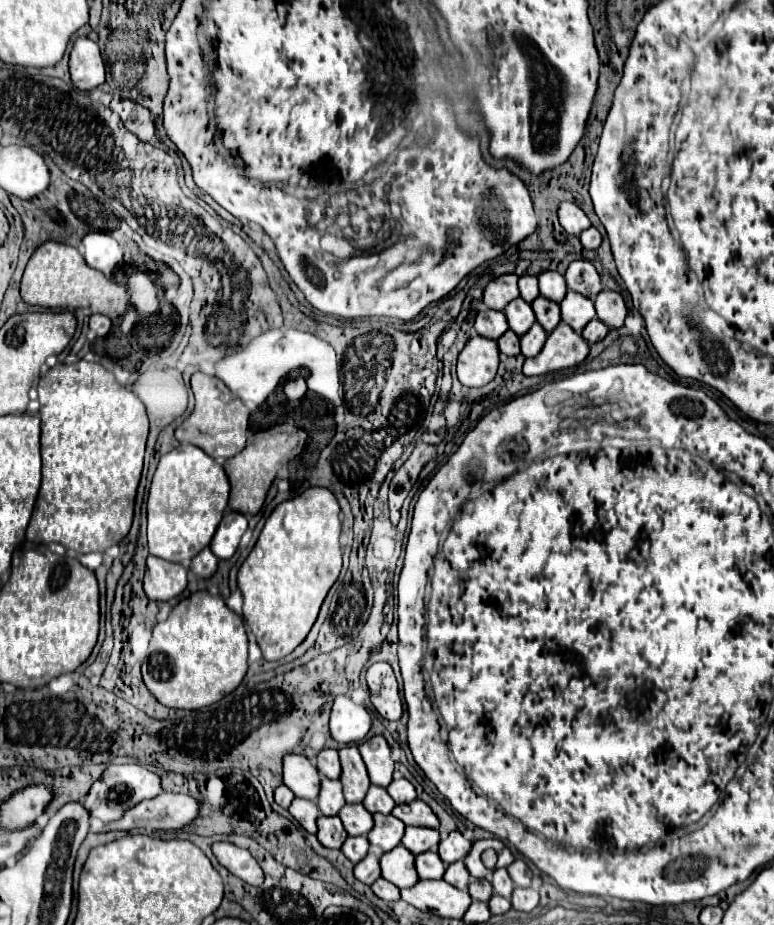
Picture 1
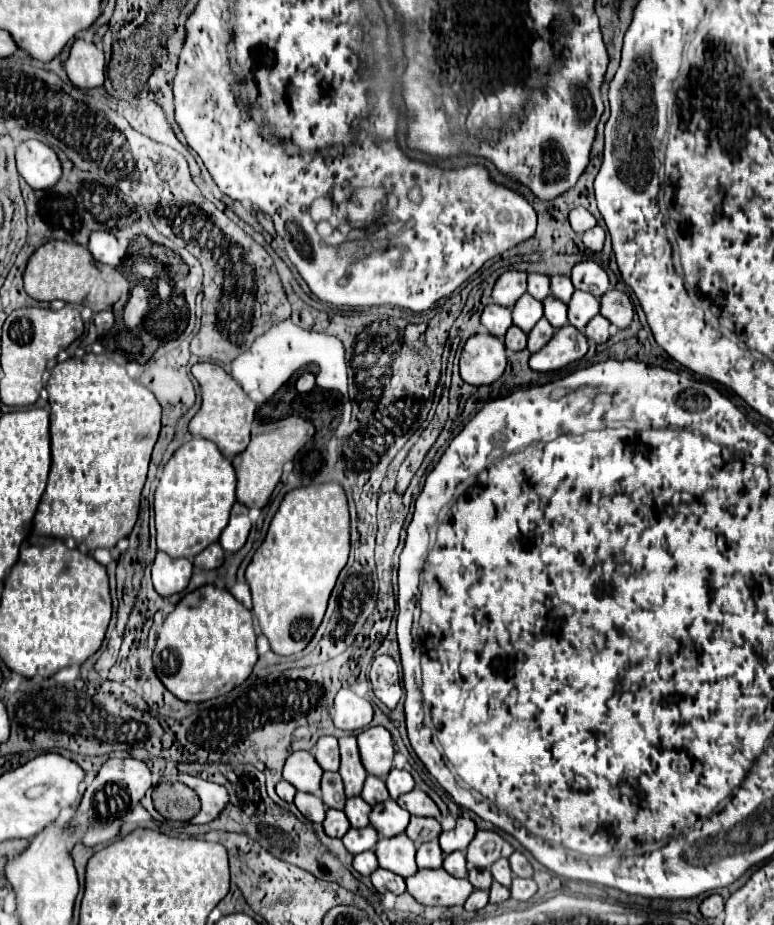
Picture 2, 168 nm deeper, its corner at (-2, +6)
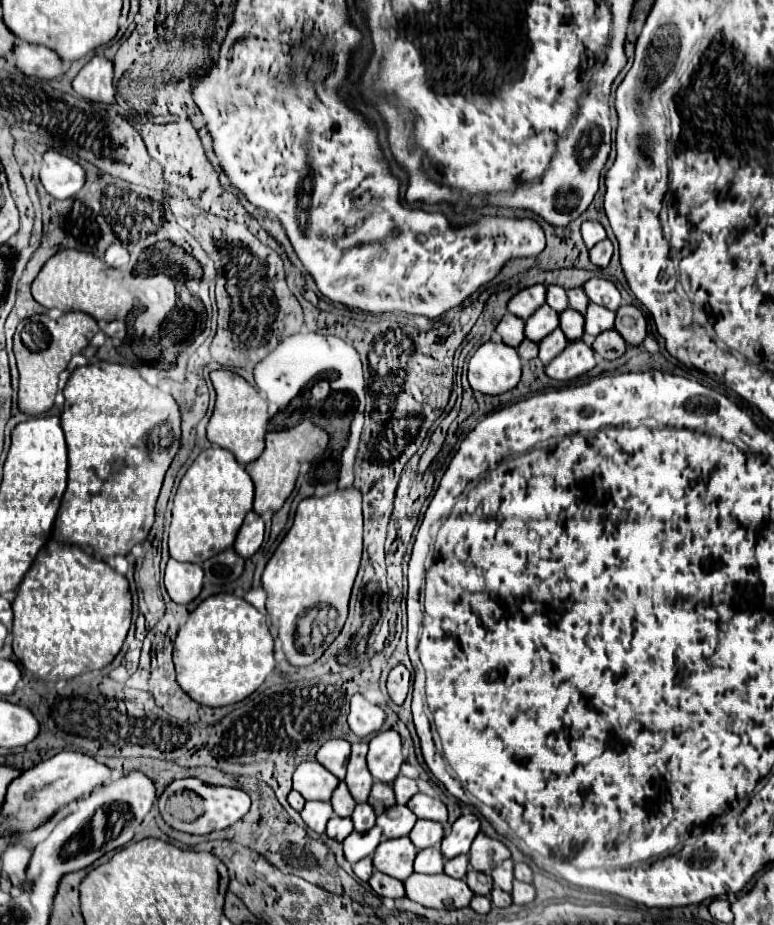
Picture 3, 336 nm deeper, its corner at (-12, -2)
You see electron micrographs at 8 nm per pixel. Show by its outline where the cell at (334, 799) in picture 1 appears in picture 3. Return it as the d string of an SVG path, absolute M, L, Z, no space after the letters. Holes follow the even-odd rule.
M341 782L337 788L335 788L335 792L333 792L333 798L331 798L331 804L333 804L333 810L335 810L335 814L337 816L351 816L353 814L353 810L355 810L355 800L353 800L353 796L349 794L349 788L345 786L345 782Z

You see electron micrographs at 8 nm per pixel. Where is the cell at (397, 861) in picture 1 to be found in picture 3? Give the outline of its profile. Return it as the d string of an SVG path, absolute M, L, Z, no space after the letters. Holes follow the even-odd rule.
M407 836L383 840L373 854L373 866L383 874L389 874L397 880L405 880L409 874L413 874L415 854L417 850Z

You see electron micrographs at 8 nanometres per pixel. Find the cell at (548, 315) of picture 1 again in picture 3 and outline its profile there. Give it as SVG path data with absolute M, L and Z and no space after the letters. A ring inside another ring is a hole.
M565 310L559 314L559 320L561 320L561 330L567 334L569 342L573 340L581 340L583 336L583 316L577 312L577 310Z

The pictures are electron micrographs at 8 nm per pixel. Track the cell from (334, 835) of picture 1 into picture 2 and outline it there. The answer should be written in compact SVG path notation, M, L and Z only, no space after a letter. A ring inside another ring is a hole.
M327 810L327 818L323 822L323 828L325 828L325 834L331 836L331 838L343 838L343 834L347 834L347 830L351 828L345 812L341 810Z

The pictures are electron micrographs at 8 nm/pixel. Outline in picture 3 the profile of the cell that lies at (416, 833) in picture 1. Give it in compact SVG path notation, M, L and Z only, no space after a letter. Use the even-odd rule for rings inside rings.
M417 820L409 838L417 850L437 846L443 840L443 828L433 820Z

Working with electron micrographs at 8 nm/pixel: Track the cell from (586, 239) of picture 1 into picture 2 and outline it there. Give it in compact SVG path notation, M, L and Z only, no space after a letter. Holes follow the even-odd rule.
M595 226L583 234L583 244L593 252L599 252L603 248L603 240L605 240L605 232L601 230L601 226Z

